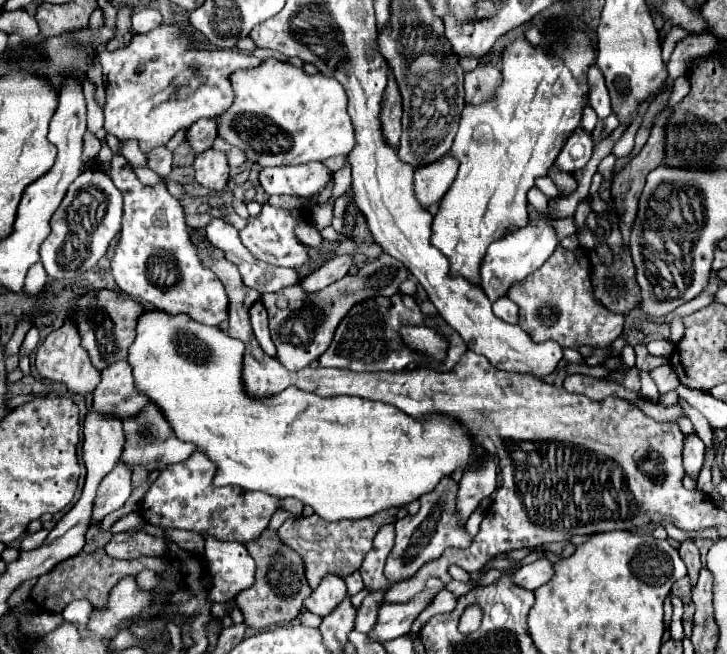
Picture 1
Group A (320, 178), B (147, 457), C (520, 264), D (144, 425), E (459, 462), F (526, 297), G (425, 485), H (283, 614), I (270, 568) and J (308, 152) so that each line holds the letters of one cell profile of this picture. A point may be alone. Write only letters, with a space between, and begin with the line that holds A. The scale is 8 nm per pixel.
A
B D
C
E G
F
H I
J

